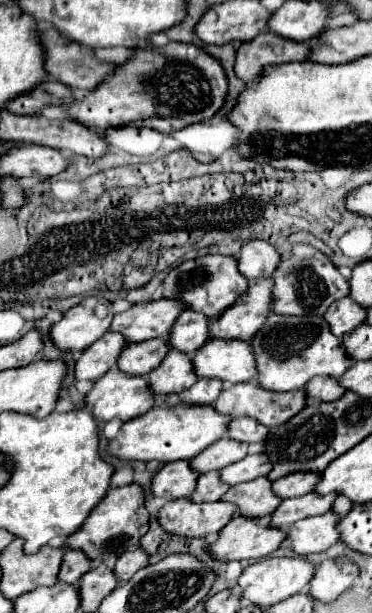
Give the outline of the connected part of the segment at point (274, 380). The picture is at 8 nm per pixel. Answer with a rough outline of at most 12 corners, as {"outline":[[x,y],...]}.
{"outline":[[271,313],[251,345],[259,385],[303,389],[353,359],[319,315]]}

